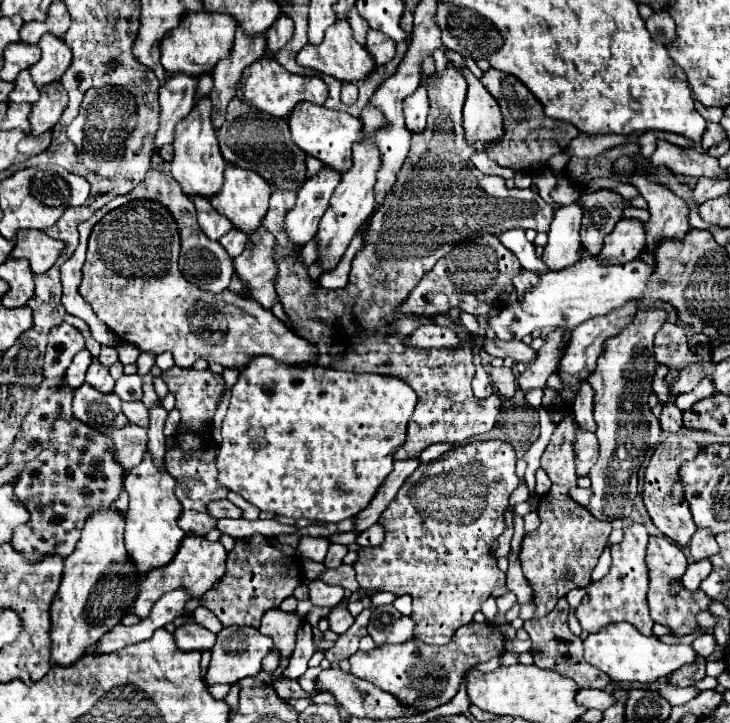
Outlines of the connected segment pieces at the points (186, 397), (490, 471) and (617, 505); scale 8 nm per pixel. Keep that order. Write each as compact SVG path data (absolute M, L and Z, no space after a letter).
M174 366L172 370L162 372L162 380L174 392L176 396L176 408L180 410L180 430L186 432L176 432L176 448L170 448L166 452L166 470L172 472L176 478L176 498L182 502L182 516L180 516L180 528L184 532L194 532L194 534L208 534L216 526L216 518L208 514L208 504L216 498L226 498L228 490L216 480L216 448L212 446L208 438L208 430L212 426L212 418L216 412L216 406L222 398L224 392L224 380L220 374L214 374L210 370L198 372L198 370L188 370L188 368L178 368Z
M480 440L456 446L456 456L460 456L460 452L468 452L468 460L472 460L476 468L484 468L484 492L480 492L480 496L484 496L484 504L476 508L476 520L472 520L472 524L436 520L436 516L424 516L424 512L416 512L416 508L412 508L412 500L408 500L408 492L412 492L412 488L416 488L416 484L428 476L428 468L432 468L432 476L456 476L456 472L464 472L464 468L454 468L452 448L440 458L418 466L414 474L408 476L396 498L388 504L378 520L386 528L384 542L380 546L362 548L354 564L360 588L388 590L398 596L410 594L410 618L416 622L414 638L436 646L448 644L460 626L472 622L484 600L496 588L506 584L506 574L498 570L496 560L490 556L490 546L504 532L504 510L510 494L520 484L520 478L516 476L516 452L512 444L502 440Z
M664 308L638 310L632 316L632 322L626 324L620 334L604 342L604 352L596 360L596 372L588 378L594 388L594 420L596 436L600 444L598 462L590 470L592 480L592 500L588 510L598 520L616 520L626 518L632 512L636 486L638 486L638 468L644 454L660 442L660 422L648 408L648 396L652 392L650 382L654 378L656 360L654 360L654 334L668 320Z

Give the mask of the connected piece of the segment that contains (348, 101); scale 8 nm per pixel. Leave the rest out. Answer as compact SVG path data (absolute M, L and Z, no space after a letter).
M346 82L342 84L342 104L352 106L358 100L358 88L354 82Z

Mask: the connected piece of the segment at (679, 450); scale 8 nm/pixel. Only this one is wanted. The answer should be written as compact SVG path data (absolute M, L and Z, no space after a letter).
M678 434L668 436L662 444L656 446L650 464L646 468L646 478L644 478L644 490L642 490L642 498L646 504L646 510L652 518L652 522L658 526L658 530L668 536L670 540L674 540L678 546L688 546L692 534L696 532L696 524L692 522L692 514L688 510L688 504L684 500L684 490L678 484L678 466L682 460L690 460L692 456L696 456L696 452L700 450L700 444L692 442L690 438L682 438Z

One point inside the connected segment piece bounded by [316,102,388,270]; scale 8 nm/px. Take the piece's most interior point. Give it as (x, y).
(352, 202)

